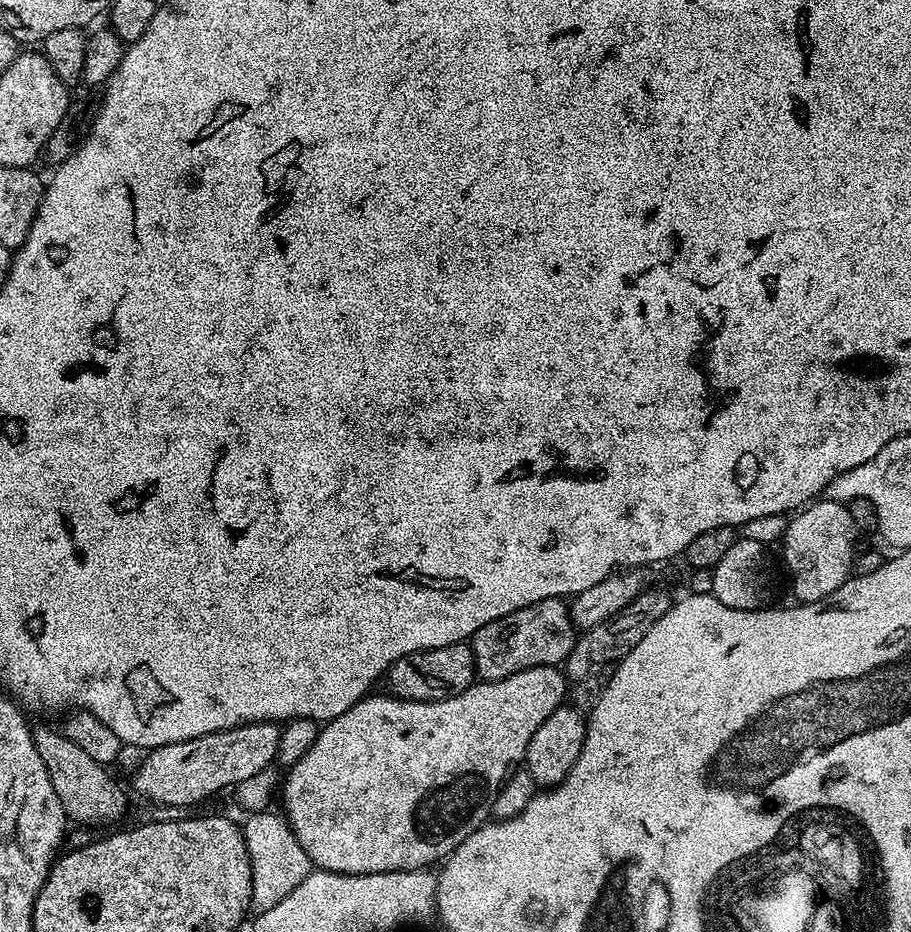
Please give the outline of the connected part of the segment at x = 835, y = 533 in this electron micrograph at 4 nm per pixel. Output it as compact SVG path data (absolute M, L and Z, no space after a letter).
M820 498L799 509L789 520L792 521L784 528L784 564L792 575L792 592L797 596L795 599L800 602L827 600L834 590L838 590L838 586L848 581L854 568L852 547L856 544L858 532L852 523L851 511L838 502Z

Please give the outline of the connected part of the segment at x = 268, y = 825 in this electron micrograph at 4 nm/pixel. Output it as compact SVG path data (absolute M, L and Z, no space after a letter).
M265 810L262 812L249 813L245 817L247 820L246 822L243 821L241 829L251 860L252 884L249 909L251 913L256 916L276 906L278 902L290 894L291 890L294 890L294 887L298 886L298 883L302 882L302 879L306 878L308 873L312 870L312 863L305 851L302 850L302 846L298 844L297 839L294 838L292 828L289 827L287 821L281 815L277 814L276 816L271 812L270 810Z

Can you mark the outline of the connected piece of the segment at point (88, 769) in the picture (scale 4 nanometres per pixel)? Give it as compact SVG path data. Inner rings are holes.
M48 724L35 725L32 737L34 746L38 746L38 758L42 758L46 774L50 774L50 786L54 786L54 794L58 794L58 802L62 802L64 815L71 823L73 820L76 826L112 824L127 814L129 793L120 789L119 782L108 773L111 771L105 765L94 762L94 758L89 758L75 742L70 742L63 731L56 729L55 732Z

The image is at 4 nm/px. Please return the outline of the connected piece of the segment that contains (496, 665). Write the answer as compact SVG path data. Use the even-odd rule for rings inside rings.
M546 598L542 602L534 602L534 606L526 606L514 614L503 616L500 620L482 626L473 634L470 647L474 654L476 675L481 681L501 680L515 672L530 670L534 666L563 665L564 659L576 644L577 635L578 630L572 625L572 619L568 613L568 604L563 599Z

